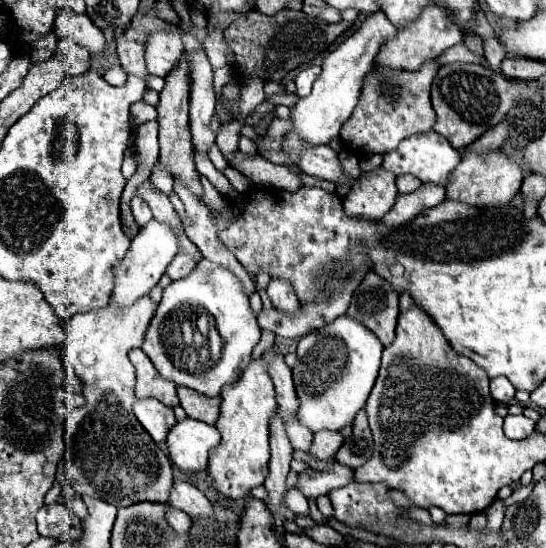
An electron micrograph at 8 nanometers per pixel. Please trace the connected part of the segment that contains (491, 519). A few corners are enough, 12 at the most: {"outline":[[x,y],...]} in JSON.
{"outline":[[500,500],[488,506],[486,528],[500,530],[504,506]]}

